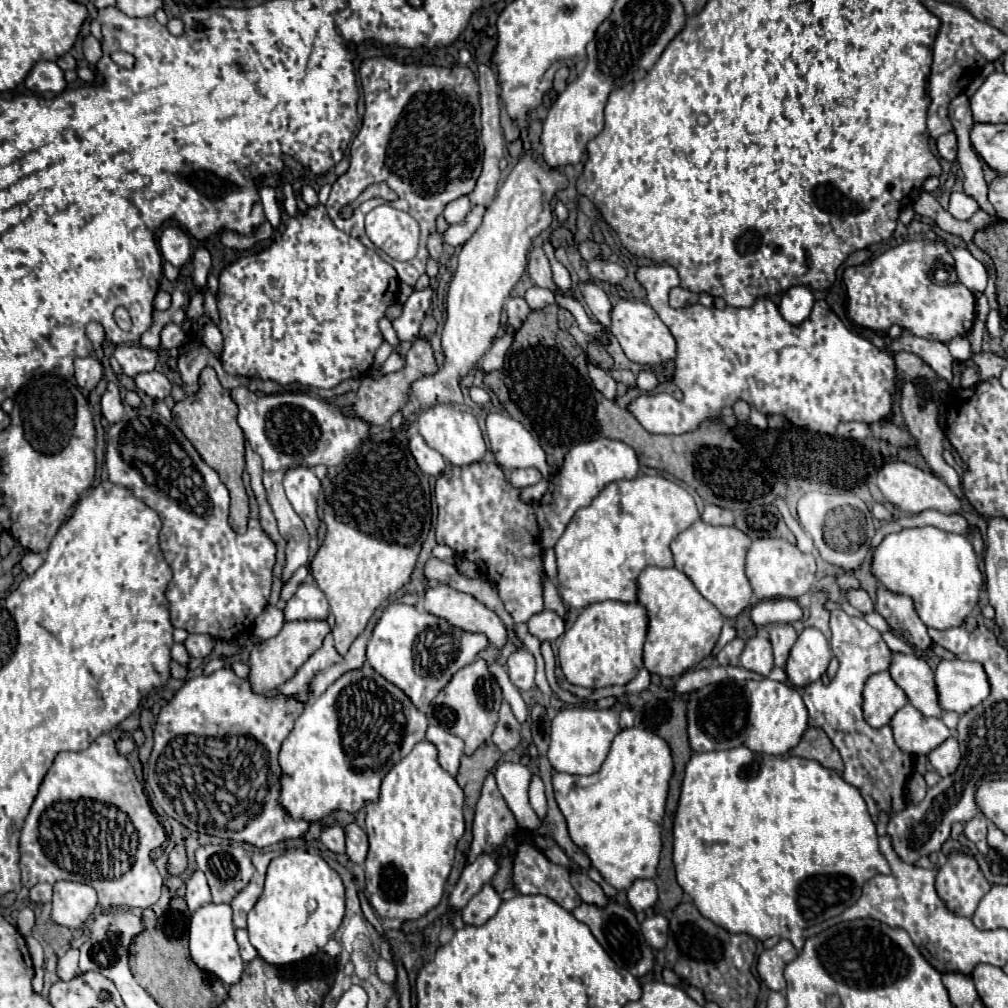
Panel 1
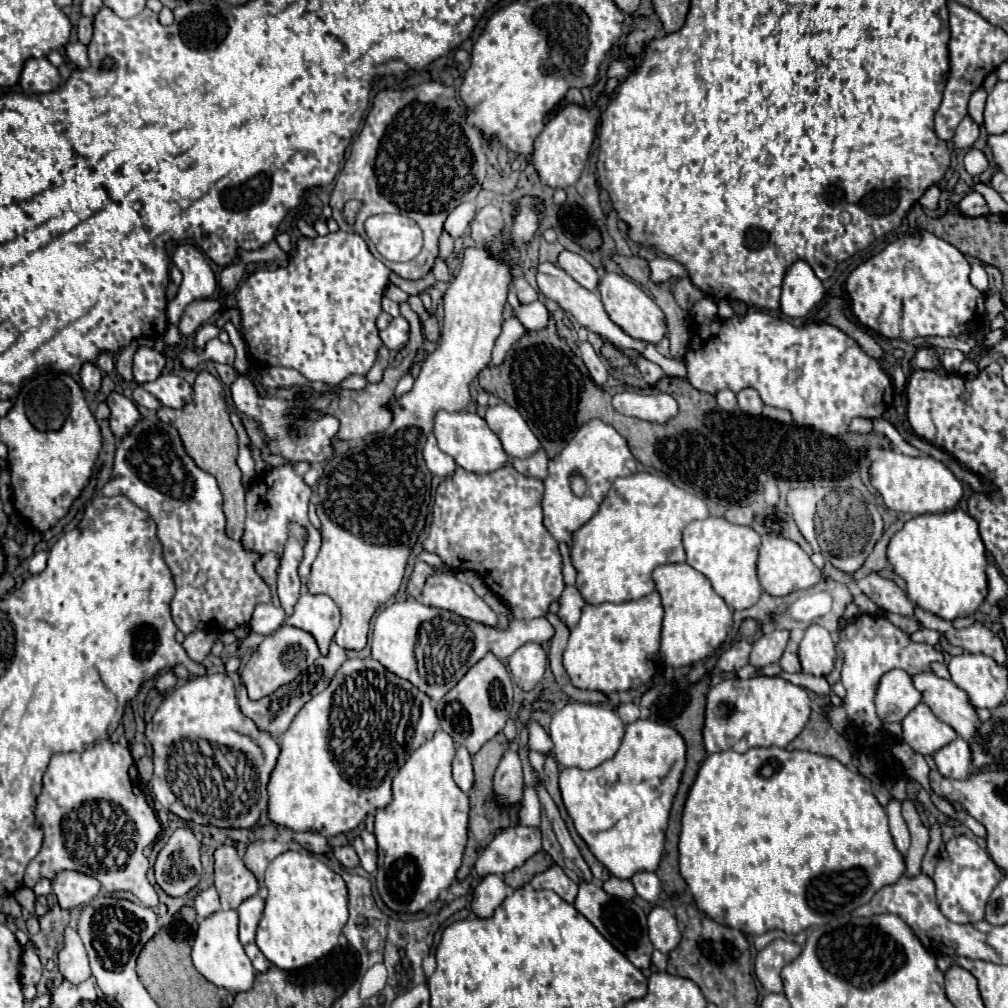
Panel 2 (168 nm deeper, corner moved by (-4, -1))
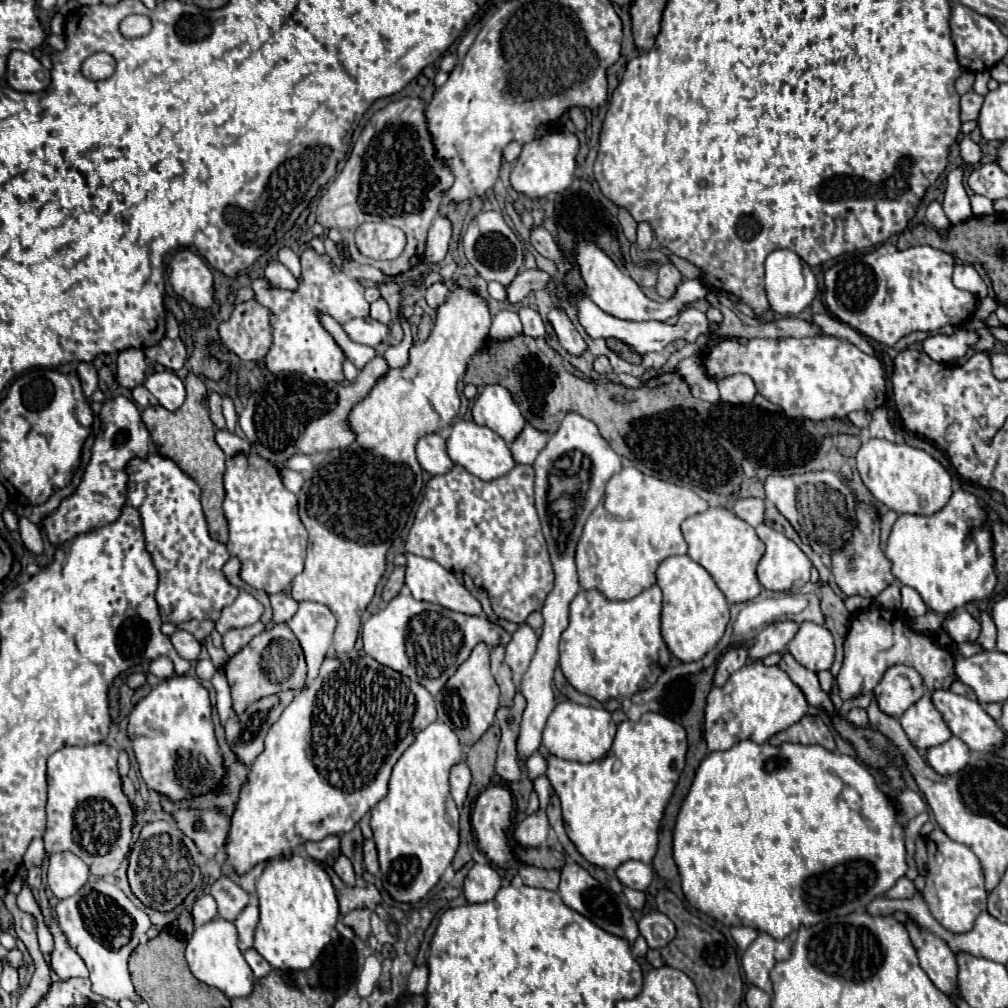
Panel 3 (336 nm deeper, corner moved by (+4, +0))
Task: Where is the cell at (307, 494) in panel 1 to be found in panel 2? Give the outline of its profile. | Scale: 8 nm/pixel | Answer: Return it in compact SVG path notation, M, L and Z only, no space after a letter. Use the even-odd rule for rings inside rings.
M299 462L294 467L271 468L263 476L265 494L257 502L257 504L265 506L263 514L261 514L259 508L249 510L249 502L255 500L255 480L247 486L247 520L245 520L245 532L243 532L243 538L241 538L241 544L243 544L245 550L257 552L257 554L265 554L265 552L283 554L285 542L289 538L289 526L291 524L303 526L307 530L307 541L304 546L303 559L298 567L298 574L301 578L307 578L310 575L312 563L322 544L320 532L311 526L311 522L307 518L307 504L309 504L309 496L311 496L311 488L303 484L303 475L306 473L307 467L311 467L311 465L306 462Z

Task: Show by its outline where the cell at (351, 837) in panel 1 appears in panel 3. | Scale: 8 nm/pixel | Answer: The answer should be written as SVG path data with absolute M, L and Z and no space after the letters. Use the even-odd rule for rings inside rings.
M371 839L363 841L363 865L369 873L377 875L379 873L379 863L377 863L377 849Z

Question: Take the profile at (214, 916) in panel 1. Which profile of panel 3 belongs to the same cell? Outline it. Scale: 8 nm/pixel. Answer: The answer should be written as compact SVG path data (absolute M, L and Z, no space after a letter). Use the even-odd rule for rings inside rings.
M215 917L213 921L197 927L193 937L187 943L185 957L187 957L191 973L199 981L217 987L229 999L247 997L251 993L255 977L253 977L253 971L249 971L249 965L245 963L245 959L243 959L243 955L241 955L241 951L237 947L237 929L235 929L235 925L231 921Z

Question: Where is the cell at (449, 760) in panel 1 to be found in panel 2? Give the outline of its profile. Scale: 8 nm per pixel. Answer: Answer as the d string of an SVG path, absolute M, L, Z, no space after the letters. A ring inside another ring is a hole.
M457 748L457 756L453 760L453 780L463 790L469 792L473 788L473 768L471 756L465 748Z

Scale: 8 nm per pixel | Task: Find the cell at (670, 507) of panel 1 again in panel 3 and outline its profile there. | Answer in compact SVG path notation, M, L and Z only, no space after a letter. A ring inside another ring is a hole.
M625 467L617 475L613 475L607 481L605 497L601 505L589 515L583 535L577 543L577 553L575 553L575 563L577 563L577 573L579 573L579 585L583 589L599 589L609 601L621 601L621 599L633 599L641 591L649 589L655 583L655 569L657 565L673 555L685 555L687 553L687 543L683 541L679 525L695 515L707 511L709 505L703 501L697 493L693 493L687 487L679 487L673 483L665 483L657 477L643 475L635 467Z

